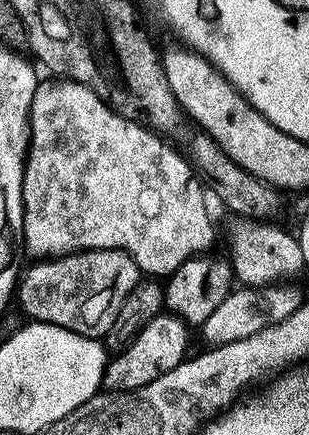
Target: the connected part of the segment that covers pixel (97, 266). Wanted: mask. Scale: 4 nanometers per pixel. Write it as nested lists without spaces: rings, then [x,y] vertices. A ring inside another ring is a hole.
[[[74,251],[71,255],[60,255],[53,259],[44,259],[42,261],[32,262],[32,267],[27,272],[22,272],[21,278],[17,283],[17,303],[23,306],[24,311],[27,313],[26,318],[36,323],[52,323],[61,329],[69,329],[78,335],[84,335],[90,339],[102,340],[111,331],[113,321],[117,317],[117,309],[121,309],[121,301],[125,301],[125,297],[129,297],[129,289],[133,289],[133,285],[137,285],[141,281],[141,272],[137,266],[128,257],[124,251]]]

